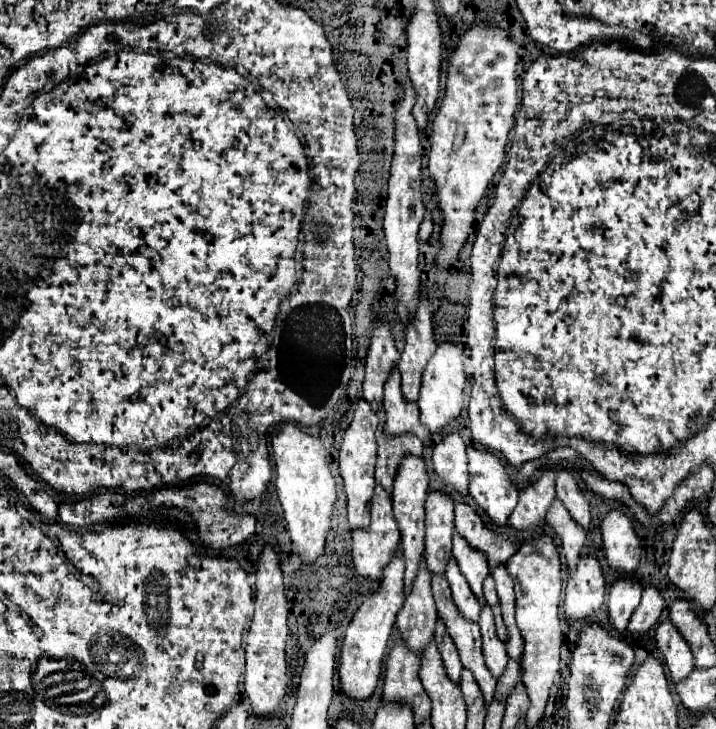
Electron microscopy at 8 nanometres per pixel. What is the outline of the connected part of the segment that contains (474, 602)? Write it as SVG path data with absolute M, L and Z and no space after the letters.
M454 556L450 558L448 562L448 568L446 568L446 578L450 582L450 588L452 588L452 598L454 598L454 604L458 606L458 610L472 622L478 622L478 616L480 616L480 608L482 604L478 602L476 594L470 590L466 578L462 576Z

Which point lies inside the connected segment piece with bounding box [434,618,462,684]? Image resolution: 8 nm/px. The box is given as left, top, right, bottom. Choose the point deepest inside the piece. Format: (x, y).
(445, 645)

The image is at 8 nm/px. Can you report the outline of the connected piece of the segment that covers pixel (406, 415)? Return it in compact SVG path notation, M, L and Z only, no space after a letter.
M392 366L392 374L384 384L384 410L386 410L386 432L388 434L412 432L420 436L424 442L428 440L430 432L420 422L418 404L412 400L406 400L402 394L400 372L396 366Z

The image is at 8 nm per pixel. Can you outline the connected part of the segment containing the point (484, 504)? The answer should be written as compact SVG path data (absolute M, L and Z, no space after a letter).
M470 444L468 446L468 470L470 470L470 486L468 486L470 496L490 516L490 520L496 526L504 526L508 522L508 516L518 504L518 488L510 480L510 474L506 472L504 462L496 454Z

